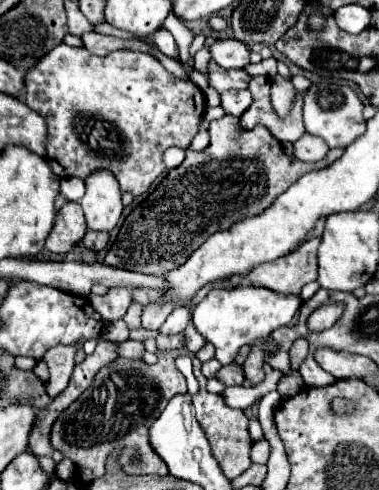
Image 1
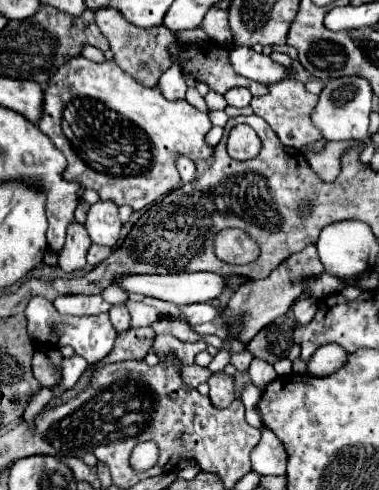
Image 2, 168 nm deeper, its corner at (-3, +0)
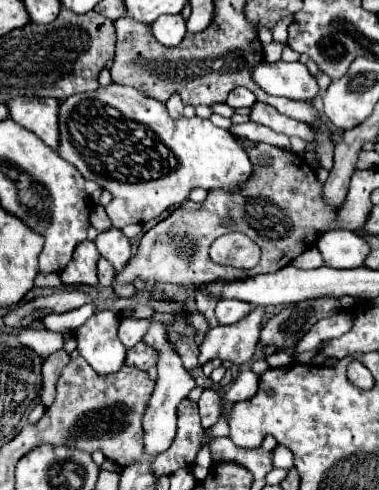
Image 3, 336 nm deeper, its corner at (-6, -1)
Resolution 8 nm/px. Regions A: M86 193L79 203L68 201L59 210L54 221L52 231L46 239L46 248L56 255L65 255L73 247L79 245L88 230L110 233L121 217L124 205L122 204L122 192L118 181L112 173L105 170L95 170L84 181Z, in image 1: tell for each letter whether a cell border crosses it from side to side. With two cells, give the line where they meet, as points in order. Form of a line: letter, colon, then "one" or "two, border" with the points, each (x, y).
A: two, border (80, 202), (84, 221), (88, 229)

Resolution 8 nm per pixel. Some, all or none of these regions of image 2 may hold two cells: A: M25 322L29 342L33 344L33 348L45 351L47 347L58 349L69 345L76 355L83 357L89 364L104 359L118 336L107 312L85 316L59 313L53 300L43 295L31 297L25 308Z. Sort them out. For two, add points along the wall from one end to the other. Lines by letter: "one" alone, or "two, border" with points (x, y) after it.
A: one

